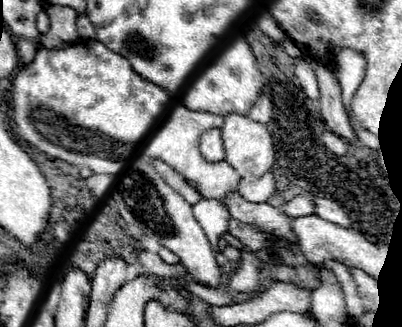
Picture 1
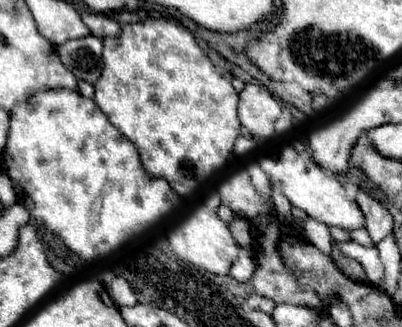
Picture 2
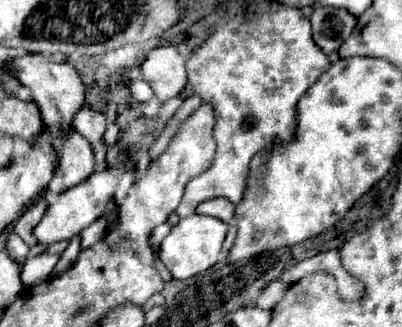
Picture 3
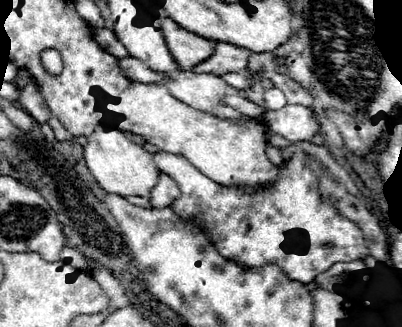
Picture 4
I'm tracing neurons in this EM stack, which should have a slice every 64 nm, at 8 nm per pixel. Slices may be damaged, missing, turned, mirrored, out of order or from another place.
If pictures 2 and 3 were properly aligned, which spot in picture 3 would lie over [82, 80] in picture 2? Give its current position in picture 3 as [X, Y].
[335, 44]

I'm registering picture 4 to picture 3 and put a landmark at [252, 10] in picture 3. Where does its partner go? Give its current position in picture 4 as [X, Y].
[361, 207]

